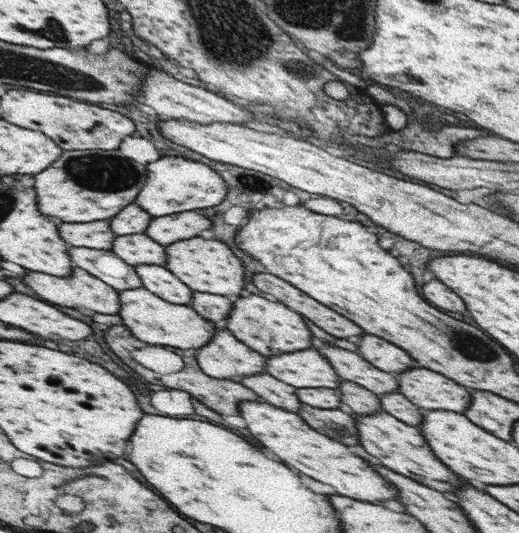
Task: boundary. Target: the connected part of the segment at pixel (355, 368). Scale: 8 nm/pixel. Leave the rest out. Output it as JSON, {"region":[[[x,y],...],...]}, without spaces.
{"region":[[[333,344],[319,347],[317,351],[331,363],[335,373],[343,380],[349,379],[349,381],[361,383],[365,389],[373,391],[378,396],[398,391],[398,374],[385,373],[382,369],[373,367],[359,353],[333,347]]]}

